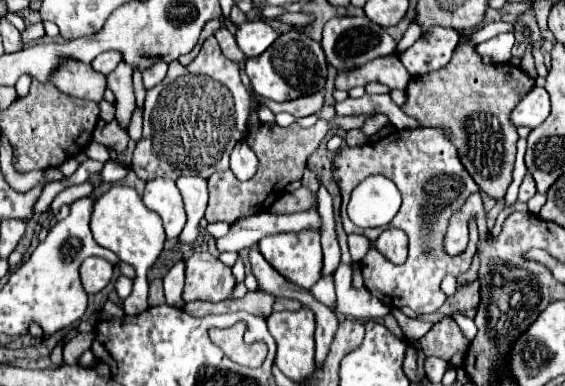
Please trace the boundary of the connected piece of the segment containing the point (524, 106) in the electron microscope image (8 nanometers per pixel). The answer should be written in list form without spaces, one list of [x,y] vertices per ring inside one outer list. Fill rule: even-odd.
[[[535,85],[533,91],[529,91],[521,103],[513,109],[513,123],[519,125],[527,125],[527,127],[537,127],[541,125],[541,121],[549,115],[549,95],[543,87]]]

